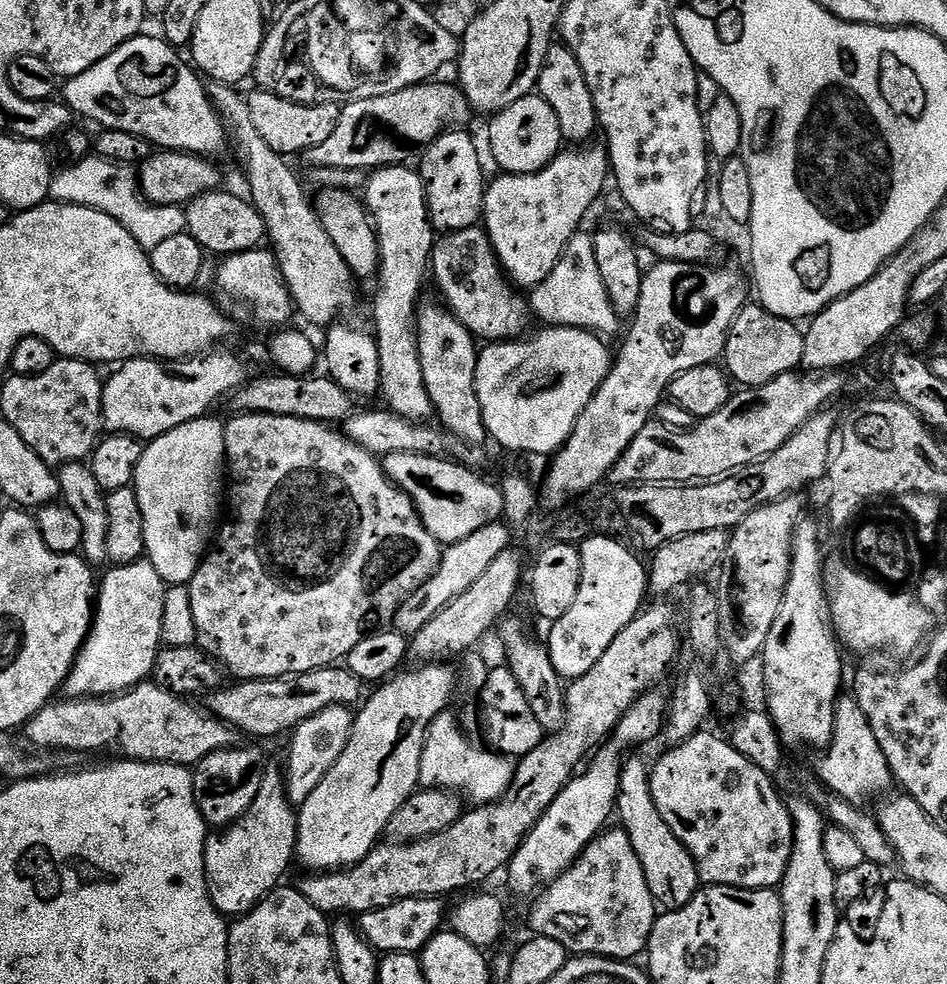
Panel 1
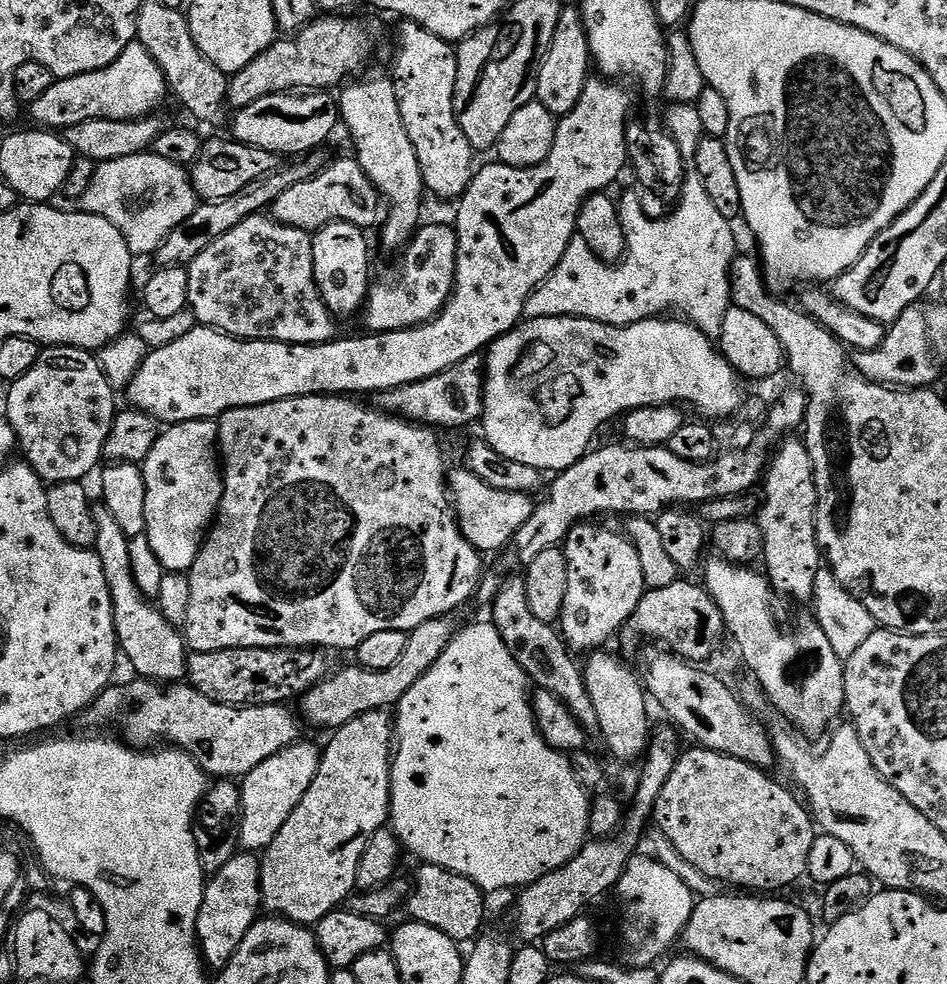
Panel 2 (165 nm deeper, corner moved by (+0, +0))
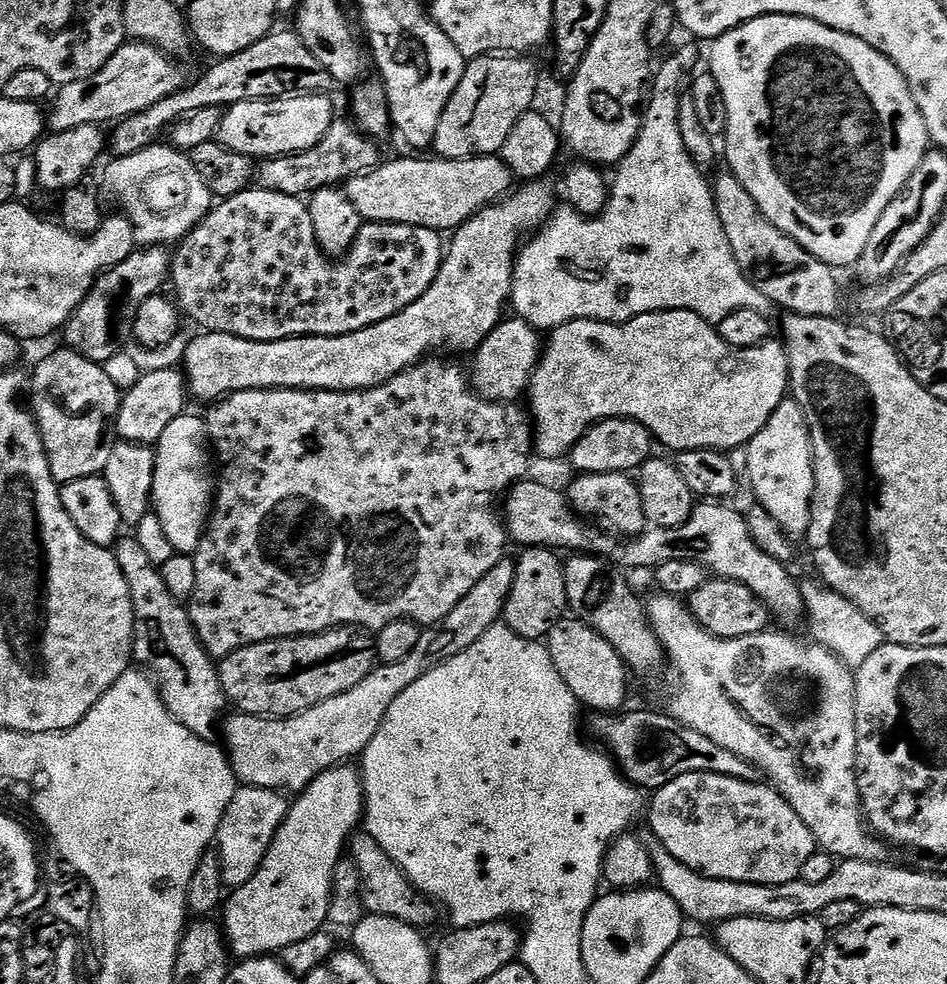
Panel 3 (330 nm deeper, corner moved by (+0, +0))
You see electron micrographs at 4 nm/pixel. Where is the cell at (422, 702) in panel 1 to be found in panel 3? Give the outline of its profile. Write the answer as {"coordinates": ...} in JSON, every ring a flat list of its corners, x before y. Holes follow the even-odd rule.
{"coordinates":[[352,766,331,768,295,797,283,826,278,834,274,834,274,842,270,842,270,850,266,850,266,858,262,858,262,866,258,866,258,874,254,874,254,878,250,878,250,882,241,888,235,889,223,905,222,927,231,955,237,961,283,953,286,946,294,946,294,942,302,942,302,938,310,938,310,934,325,927,328,907,334,899,334,872,354,833,361,827,363,818,364,781,361,773,357,769,355,772]]}

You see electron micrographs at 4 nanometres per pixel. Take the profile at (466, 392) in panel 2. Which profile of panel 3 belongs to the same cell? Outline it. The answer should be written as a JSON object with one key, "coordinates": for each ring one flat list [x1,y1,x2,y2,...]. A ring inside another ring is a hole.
{"coordinates":[[505,318,476,350,474,354,476,369,471,369,470,383,488,400,519,401,528,391,528,383,532,380,536,363,540,361,541,351,541,329,519,318,513,318,513,320]]}

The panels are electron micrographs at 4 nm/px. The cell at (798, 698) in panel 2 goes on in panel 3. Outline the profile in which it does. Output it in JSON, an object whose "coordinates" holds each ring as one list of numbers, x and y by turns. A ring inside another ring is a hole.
{"coordinates":[[525,478,513,484,506,496,506,501,508,500,506,531,515,543,516,540,520,543,520,546,524,548,551,548,553,550,572,548,568,550,575,550,580,554,599,554,624,570,629,570,628,568,655,570,668,560,698,562,713,577,737,580,742,582,744,586,750,586,750,590,754,590,756,597,767,606,769,613,775,619,777,616,778,619,785,620,788,624,794,623,795,620,802,619,803,621,805,619,806,609,797,578,795,579,788,573,790,571,789,565,770,558,770,554,766,554,766,550,762,550,758,546,758,542,754,542,743,511,735,512,734,509,727,508,729,505,724,502,704,502,692,509,690,518,686,522,682,522,682,526,674,526,673,528,649,527,638,536,617,538,615,535,612,535,613,537,604,536,602,529,595,528,595,526,600,526,581,518,561,489,559,492,558,489,551,488,548,484,539,484,538,481,532,479]]}

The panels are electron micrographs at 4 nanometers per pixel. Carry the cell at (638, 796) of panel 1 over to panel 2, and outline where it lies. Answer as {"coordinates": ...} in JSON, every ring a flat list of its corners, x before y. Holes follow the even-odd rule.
{"coordinates":[[597,650,587,657,588,661,583,661,582,671,586,690,590,690,590,698,594,701,594,710,598,714,599,735,604,736,604,744,620,760,636,760,648,751,648,741,650,739,650,727,648,728,648,704,649,697,642,683,641,677,636,676,619,660,616,656,611,656,608,650]]}

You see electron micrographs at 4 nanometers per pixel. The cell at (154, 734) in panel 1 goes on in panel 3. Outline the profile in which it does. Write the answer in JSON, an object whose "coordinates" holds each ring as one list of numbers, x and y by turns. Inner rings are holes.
{"coordinates":[[511,559,501,560,490,574,486,574,486,578,482,578,482,582,478,582,478,586,474,586,474,590,470,590,470,594,466,594,466,598,462,598,462,602,458,602,458,606,454,606,454,610,450,610,443,622,421,631,414,654,402,658,402,662,381,663,362,682,358,682,354,690,326,698,326,702,297,716,257,718,232,714,236,716,229,720,227,717,222,724,222,744,237,781,253,788,274,788,288,794,299,794,322,773,352,762,355,756,357,759,374,734,378,734,390,706,394,706,394,698,398,698,406,686,414,686,422,674,462,654,462,650,470,650,486,630,501,623,506,598,510,598,510,590,514,586,515,573,516,565]]}

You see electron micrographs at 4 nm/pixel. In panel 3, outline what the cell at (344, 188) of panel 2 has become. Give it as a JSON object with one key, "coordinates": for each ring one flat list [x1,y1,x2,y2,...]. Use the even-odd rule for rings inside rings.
{"coordinates":[[499,155,474,156,470,160,431,159,415,160,414,157,408,156,405,160,392,160,389,164,387,161,381,163,375,172,364,172,347,181,348,197,350,202,354,202,354,208,358,210,361,221,373,224,405,224,429,228,441,234,451,234,482,208,500,203,513,191,513,174]]}

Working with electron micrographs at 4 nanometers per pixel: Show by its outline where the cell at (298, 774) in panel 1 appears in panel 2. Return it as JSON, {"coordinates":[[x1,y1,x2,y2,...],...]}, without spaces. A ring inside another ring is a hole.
{"coordinates":[[297,742,262,762,262,766,254,766,250,774,242,777,240,793,242,794,242,814,238,844,243,851,253,854,263,853,278,838,278,830,286,826,286,818,294,814,298,802,306,798,306,790,310,790,310,782,318,774,318,766,322,755,319,747]]}

